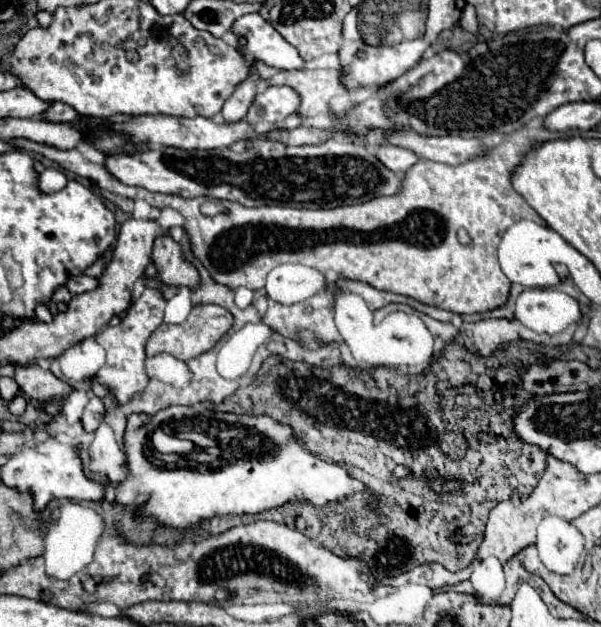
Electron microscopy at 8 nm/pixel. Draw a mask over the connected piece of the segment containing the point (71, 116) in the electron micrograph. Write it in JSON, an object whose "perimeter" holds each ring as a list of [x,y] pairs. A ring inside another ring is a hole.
{"perimeter":[[[62,102],[50,104],[40,116],[48,122],[58,122],[58,124],[68,124],[68,122],[74,122],[78,118],[76,110],[72,110],[70,106],[64,106]]]}

